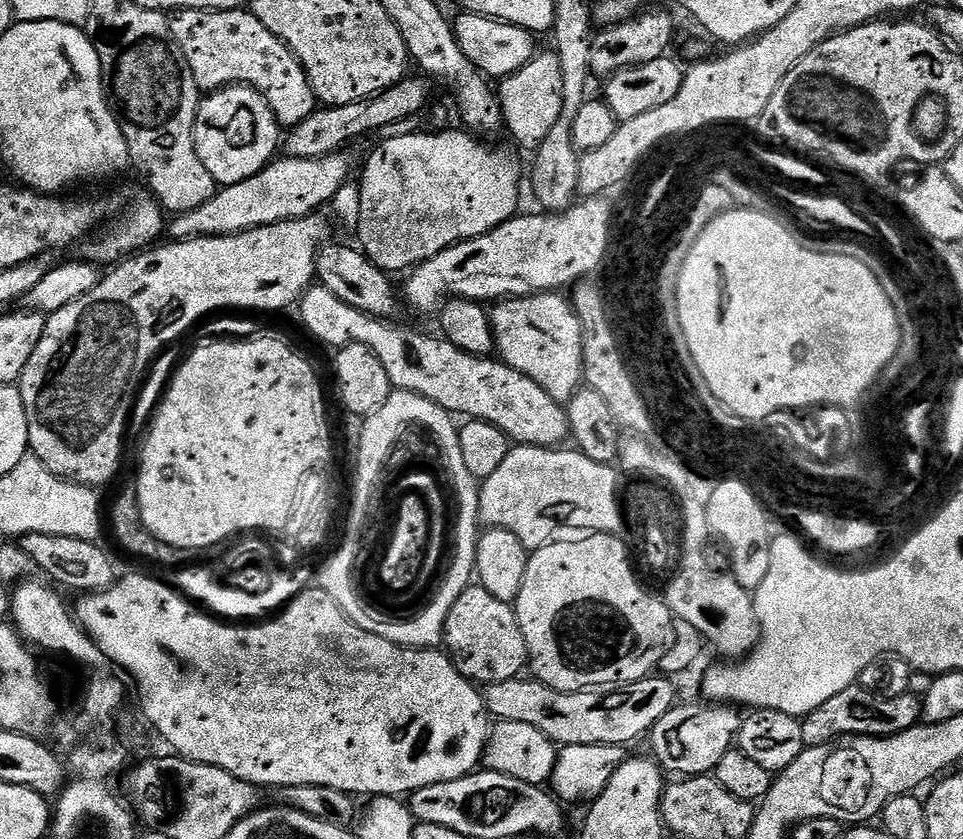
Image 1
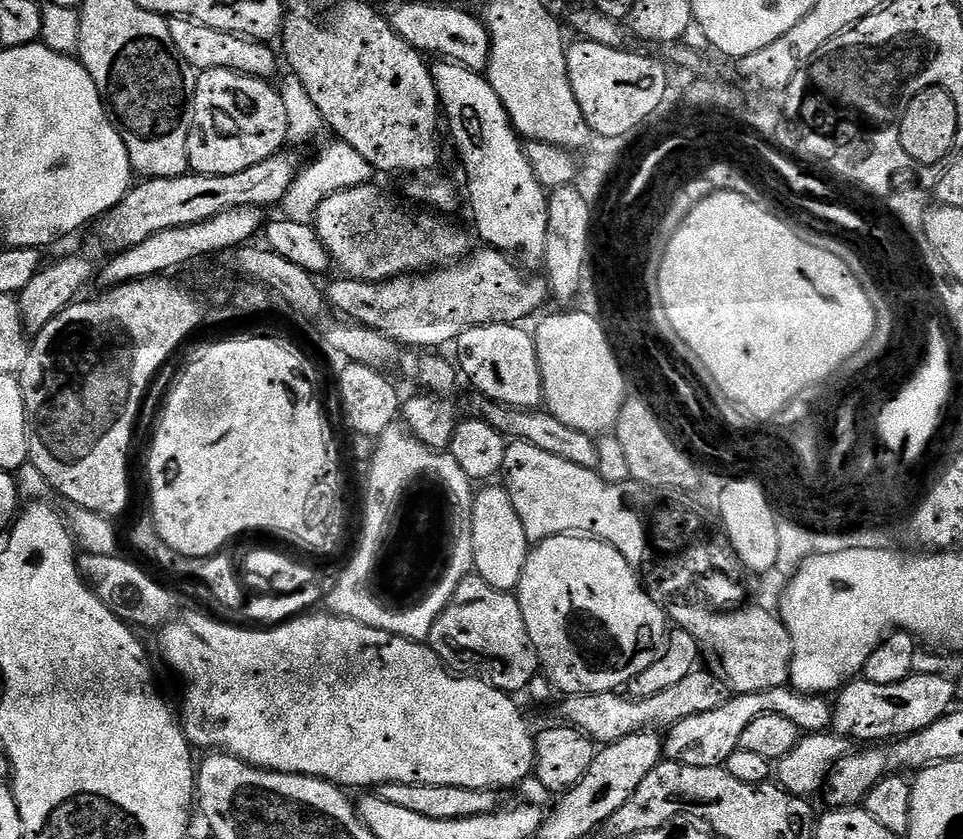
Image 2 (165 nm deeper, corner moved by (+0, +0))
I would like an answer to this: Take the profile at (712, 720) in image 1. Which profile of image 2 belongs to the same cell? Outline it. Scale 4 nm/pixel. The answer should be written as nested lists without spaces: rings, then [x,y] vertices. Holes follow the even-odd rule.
[[[791,686],[762,693],[733,695],[725,704],[718,706],[718,710],[694,714],[671,725],[667,729],[668,740],[666,736],[663,741],[664,756],[684,766],[718,768],[727,765],[730,754],[734,754],[740,746],[742,730],[746,730],[750,722],[762,718],[762,714],[778,714],[782,718],[790,718],[790,722],[794,722],[794,726],[798,726],[804,734],[823,732],[831,725],[833,707],[829,701],[827,703],[824,700],[827,699],[823,695],[805,694]]]

